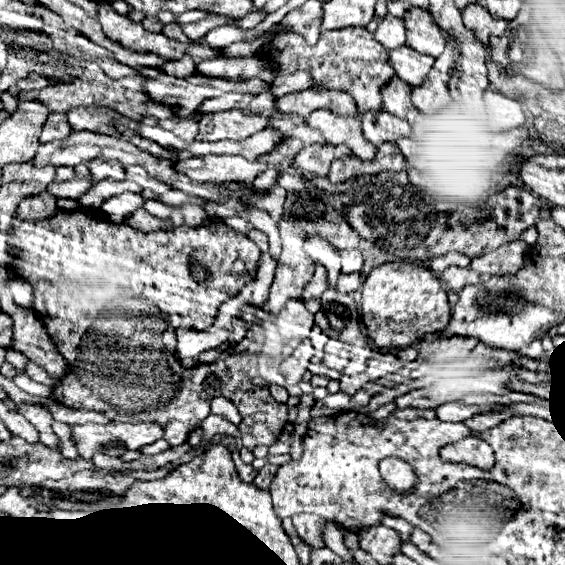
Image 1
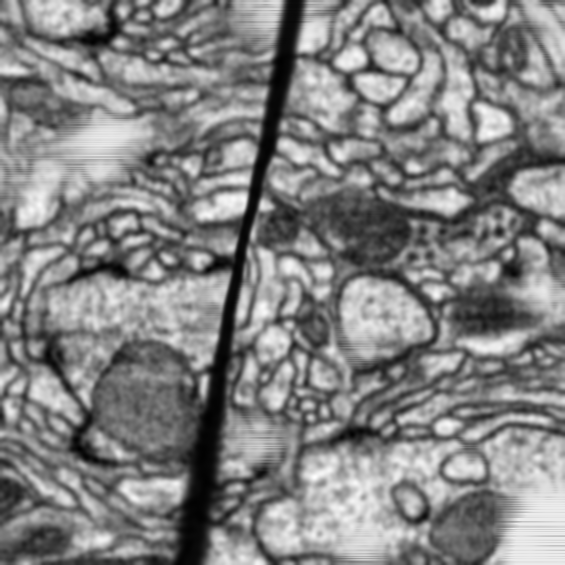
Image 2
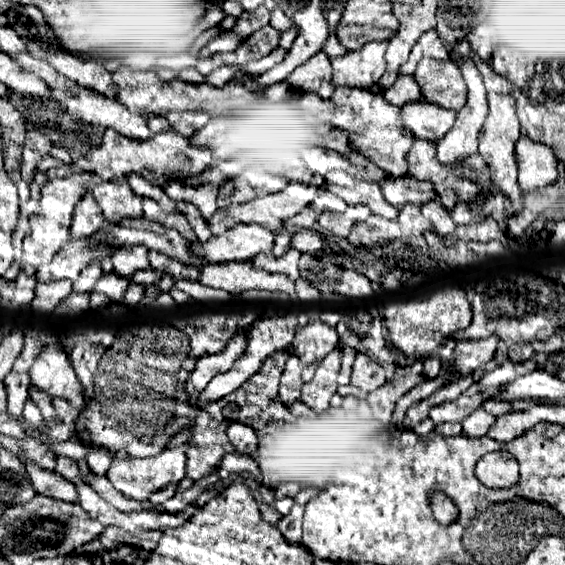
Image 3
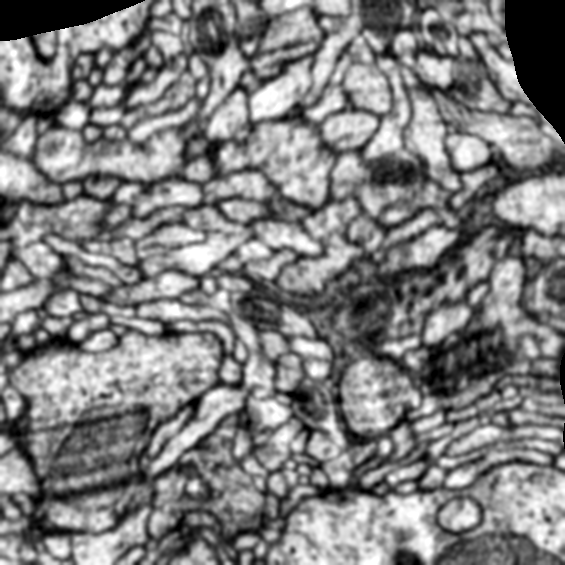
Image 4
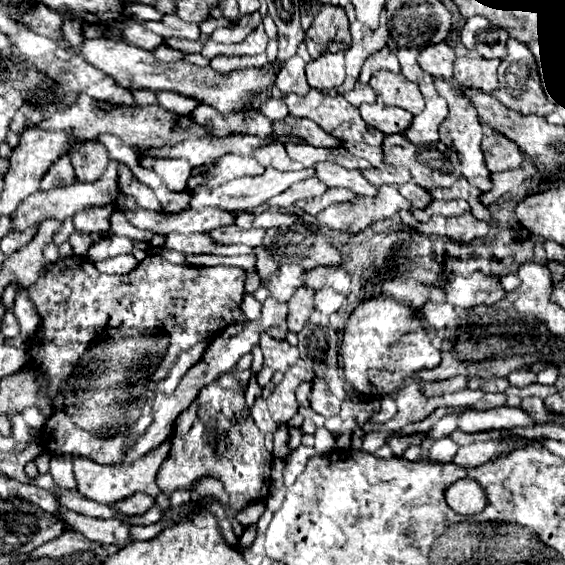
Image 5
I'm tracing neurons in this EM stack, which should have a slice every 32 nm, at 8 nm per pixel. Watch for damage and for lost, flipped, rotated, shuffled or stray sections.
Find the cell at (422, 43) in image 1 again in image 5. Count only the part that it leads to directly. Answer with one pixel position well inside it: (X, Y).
(391, 88)

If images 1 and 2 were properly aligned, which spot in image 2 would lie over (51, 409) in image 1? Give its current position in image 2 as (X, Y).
(80, 465)

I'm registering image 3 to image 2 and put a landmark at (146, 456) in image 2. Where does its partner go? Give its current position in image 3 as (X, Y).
(136, 439)

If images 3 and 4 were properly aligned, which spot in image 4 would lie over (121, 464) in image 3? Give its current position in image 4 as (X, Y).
(82, 544)

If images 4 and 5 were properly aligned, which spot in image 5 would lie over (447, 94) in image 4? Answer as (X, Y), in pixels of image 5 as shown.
(488, 96)

